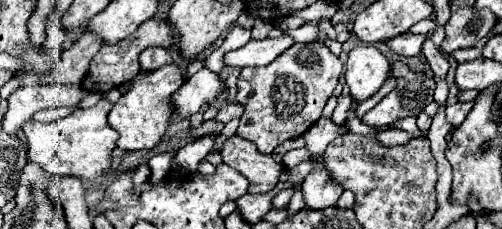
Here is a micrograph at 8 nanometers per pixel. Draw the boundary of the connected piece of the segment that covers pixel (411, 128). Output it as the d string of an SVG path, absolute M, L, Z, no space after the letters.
M407 117L405 119L399 120L398 122L395 122L390 127L407 131L414 137L427 137L428 131L420 131L417 127L416 120L416 117Z

